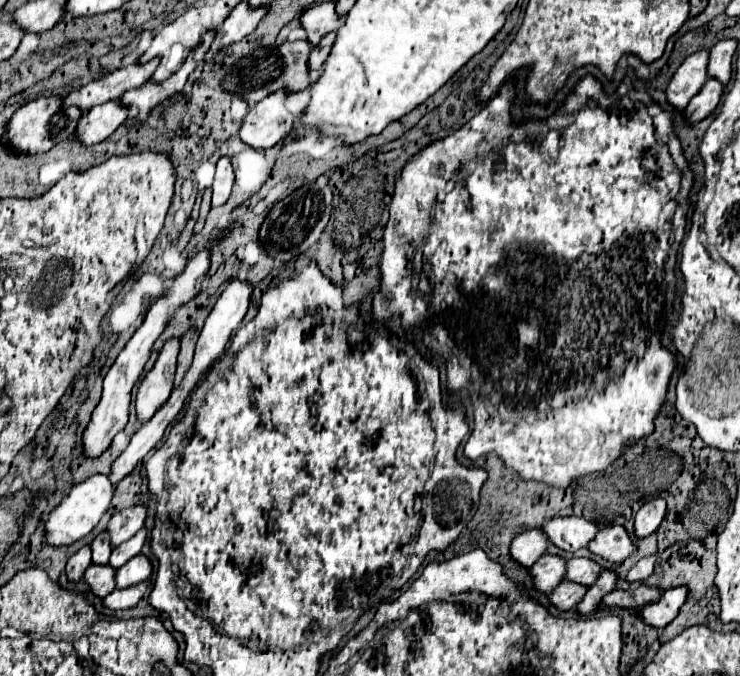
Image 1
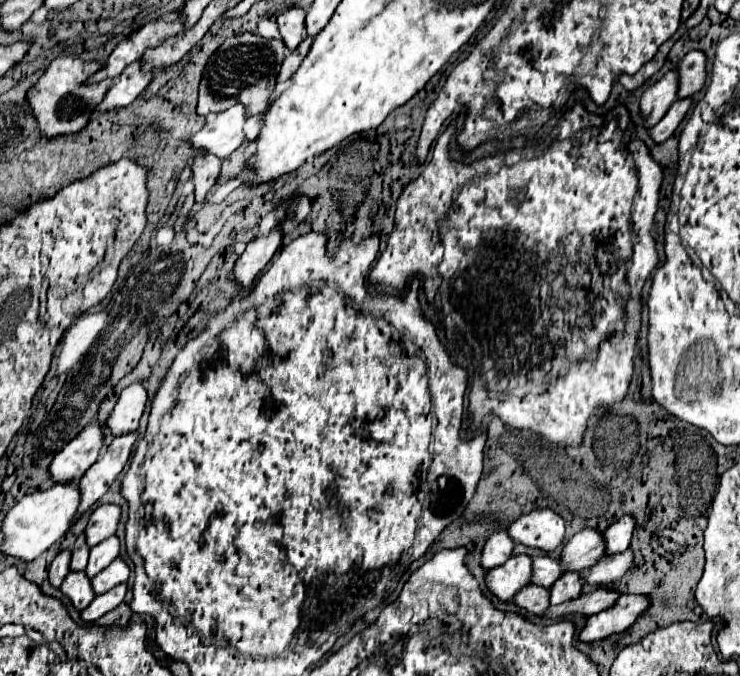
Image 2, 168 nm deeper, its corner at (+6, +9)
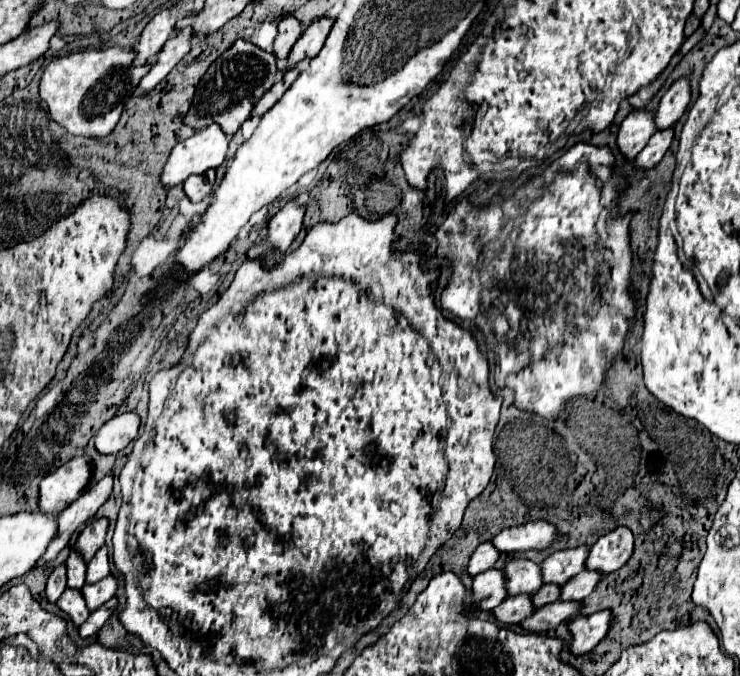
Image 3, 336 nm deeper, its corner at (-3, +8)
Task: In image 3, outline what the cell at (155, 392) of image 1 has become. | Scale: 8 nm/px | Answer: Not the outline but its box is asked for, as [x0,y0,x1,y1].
[95,412,141,454]

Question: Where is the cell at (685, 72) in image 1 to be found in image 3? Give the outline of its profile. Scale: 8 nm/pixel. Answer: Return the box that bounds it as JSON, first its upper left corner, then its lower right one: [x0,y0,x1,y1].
[617,110,655,158]

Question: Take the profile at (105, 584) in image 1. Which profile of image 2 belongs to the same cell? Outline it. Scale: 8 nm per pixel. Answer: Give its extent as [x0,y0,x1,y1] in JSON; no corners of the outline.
[60,571,94,611]

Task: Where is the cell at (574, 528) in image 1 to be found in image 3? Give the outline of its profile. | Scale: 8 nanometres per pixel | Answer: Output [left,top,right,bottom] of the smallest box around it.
[491,520,559,552]

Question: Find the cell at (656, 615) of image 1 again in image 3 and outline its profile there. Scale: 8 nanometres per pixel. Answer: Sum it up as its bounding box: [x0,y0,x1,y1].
[569,610,615,656]

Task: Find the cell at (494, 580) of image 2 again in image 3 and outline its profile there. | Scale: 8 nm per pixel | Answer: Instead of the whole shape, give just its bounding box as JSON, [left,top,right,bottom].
[473,568,507,610]

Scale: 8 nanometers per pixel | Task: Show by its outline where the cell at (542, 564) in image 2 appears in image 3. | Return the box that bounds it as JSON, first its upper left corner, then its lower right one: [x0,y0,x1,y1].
[505,558,543,596]

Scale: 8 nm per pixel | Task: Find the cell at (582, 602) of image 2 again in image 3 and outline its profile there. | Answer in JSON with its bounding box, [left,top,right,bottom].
[521,602,583,632]

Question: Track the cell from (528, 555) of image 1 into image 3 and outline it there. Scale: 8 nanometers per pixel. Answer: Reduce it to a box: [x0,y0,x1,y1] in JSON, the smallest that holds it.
[467,542,501,576]

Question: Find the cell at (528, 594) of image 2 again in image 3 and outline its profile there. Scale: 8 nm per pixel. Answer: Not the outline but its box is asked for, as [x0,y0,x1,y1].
[493,594,535,624]

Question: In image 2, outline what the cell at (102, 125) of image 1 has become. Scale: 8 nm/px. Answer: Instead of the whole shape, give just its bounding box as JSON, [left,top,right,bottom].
[98,59,152,111]

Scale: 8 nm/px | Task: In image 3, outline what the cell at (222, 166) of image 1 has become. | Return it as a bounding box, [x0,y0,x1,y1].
[185,170,215,202]

